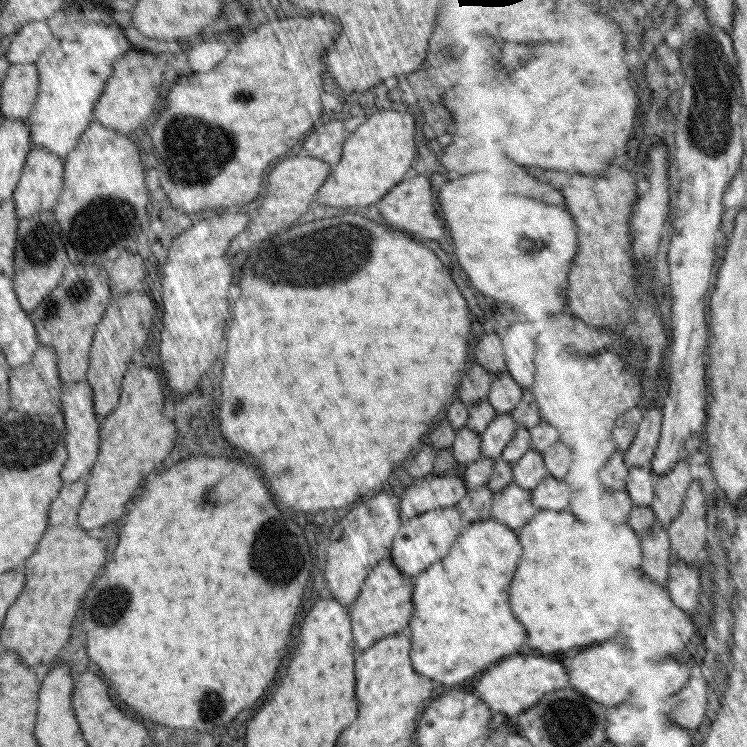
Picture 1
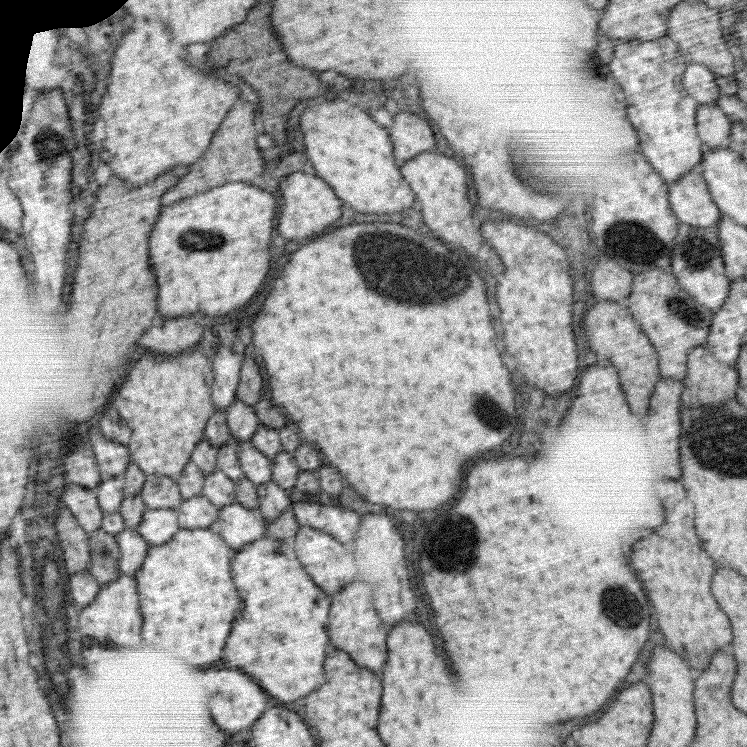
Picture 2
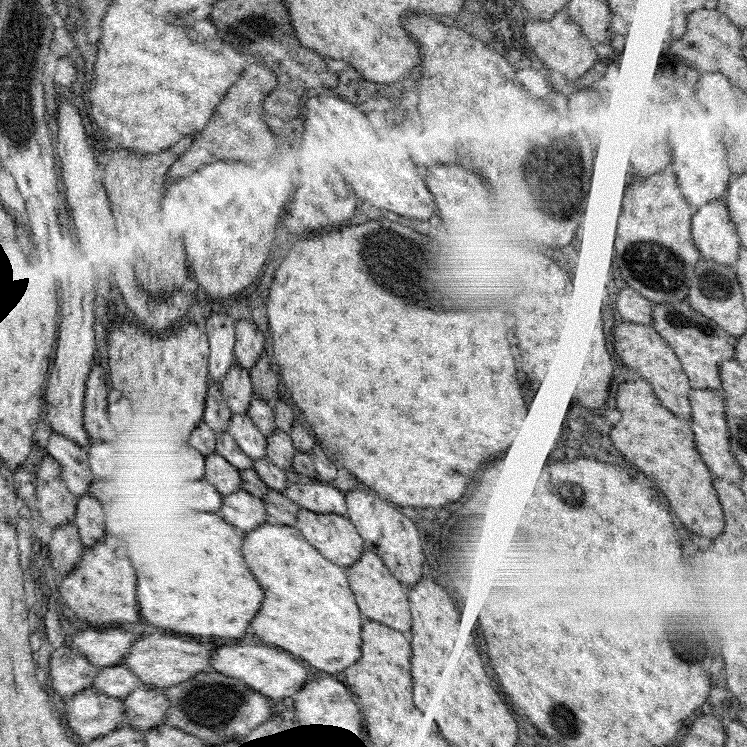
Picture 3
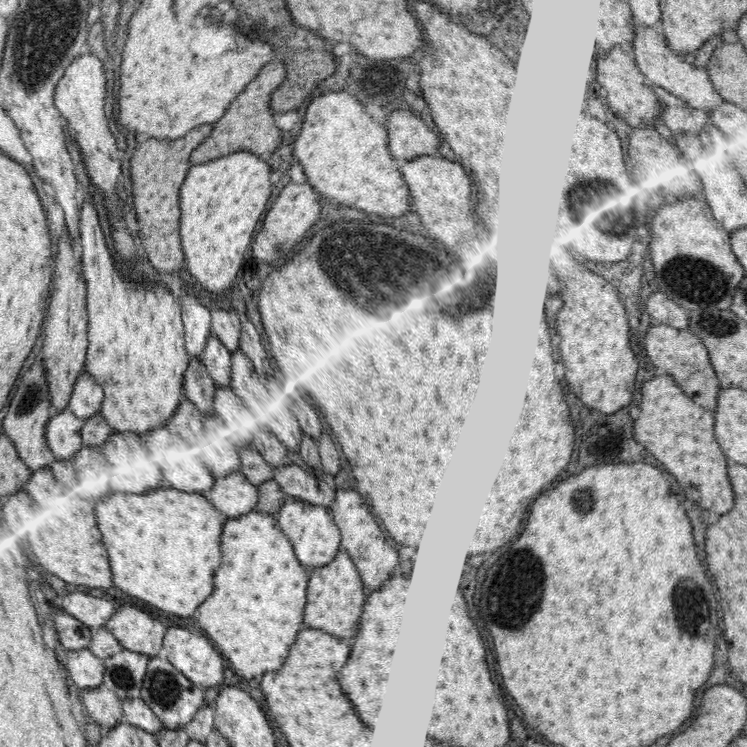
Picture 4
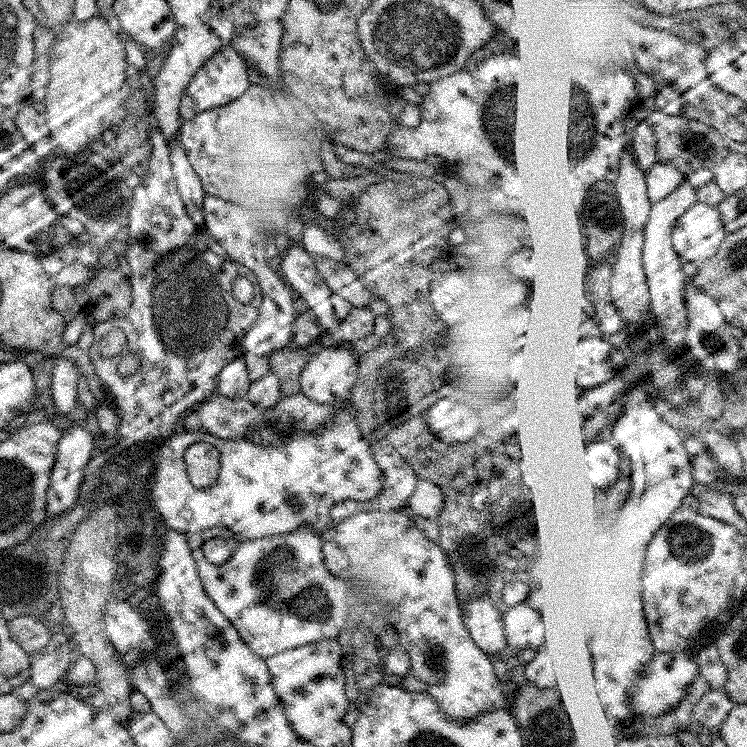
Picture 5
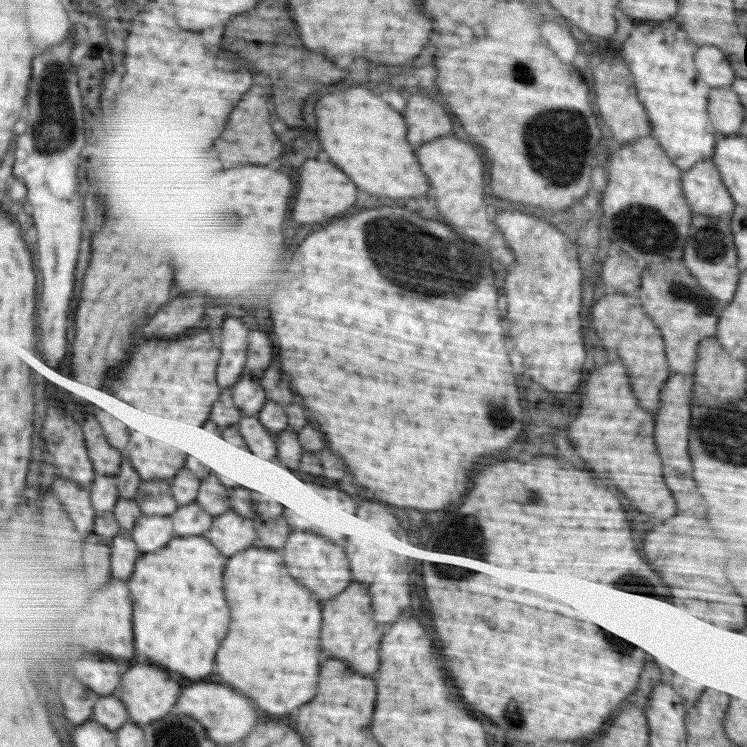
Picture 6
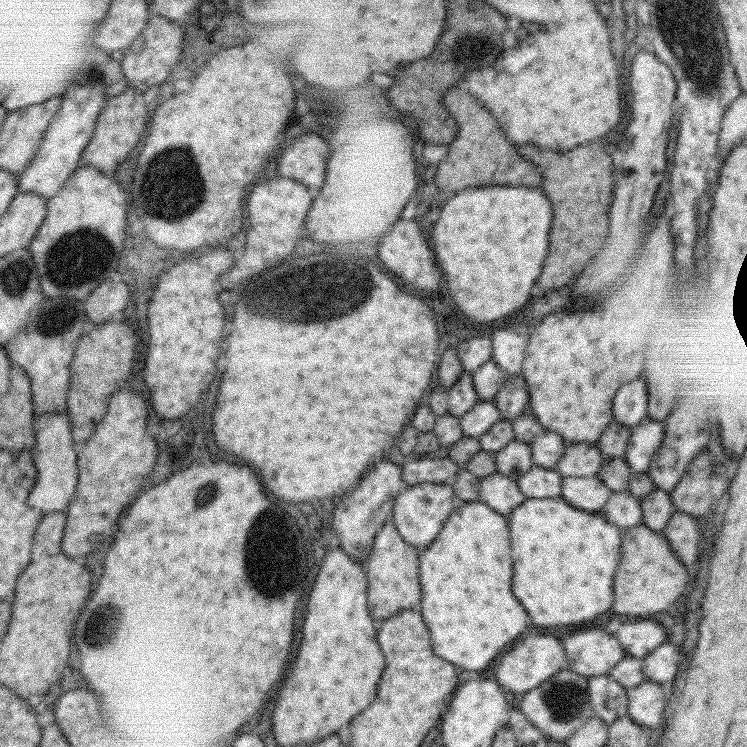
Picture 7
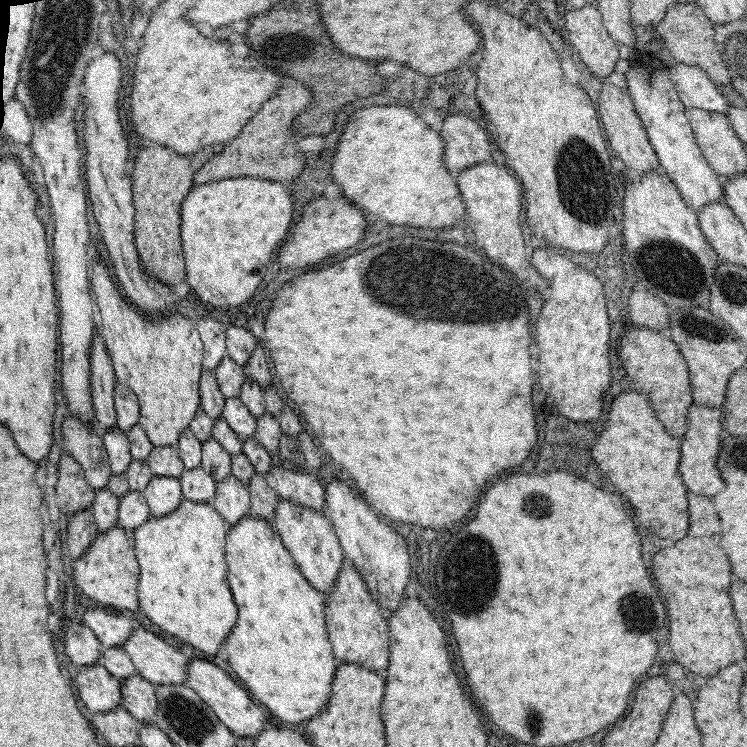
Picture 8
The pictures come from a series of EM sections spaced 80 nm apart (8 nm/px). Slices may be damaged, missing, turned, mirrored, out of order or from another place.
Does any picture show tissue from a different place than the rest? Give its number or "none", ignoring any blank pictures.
5

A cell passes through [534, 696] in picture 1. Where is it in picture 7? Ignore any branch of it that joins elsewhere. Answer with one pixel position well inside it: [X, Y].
[525, 665]

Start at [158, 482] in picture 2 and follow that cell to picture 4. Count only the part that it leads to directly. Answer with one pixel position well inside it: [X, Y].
[127, 453]

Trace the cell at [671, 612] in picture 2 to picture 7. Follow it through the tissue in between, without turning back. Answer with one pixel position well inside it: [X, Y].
[49, 594]

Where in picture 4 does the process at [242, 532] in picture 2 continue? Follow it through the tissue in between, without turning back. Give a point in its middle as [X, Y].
[233, 497]

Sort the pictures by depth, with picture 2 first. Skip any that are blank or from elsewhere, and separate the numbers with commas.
2, 6, 1, 3, 8, 7, 4

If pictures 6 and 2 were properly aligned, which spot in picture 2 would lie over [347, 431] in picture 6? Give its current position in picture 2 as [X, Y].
[343, 440]

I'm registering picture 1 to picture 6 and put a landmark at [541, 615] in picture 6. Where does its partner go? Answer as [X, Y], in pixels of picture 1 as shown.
[194, 602]

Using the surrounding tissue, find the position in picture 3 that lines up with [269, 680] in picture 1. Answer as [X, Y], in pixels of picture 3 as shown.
[498, 677]

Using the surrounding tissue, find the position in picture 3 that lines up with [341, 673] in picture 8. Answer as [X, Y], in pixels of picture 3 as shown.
[367, 623]

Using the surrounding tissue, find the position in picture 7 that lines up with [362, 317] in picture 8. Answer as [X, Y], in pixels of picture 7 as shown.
[370, 324]

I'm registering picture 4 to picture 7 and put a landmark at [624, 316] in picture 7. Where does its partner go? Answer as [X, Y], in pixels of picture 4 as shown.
[112, 323]

